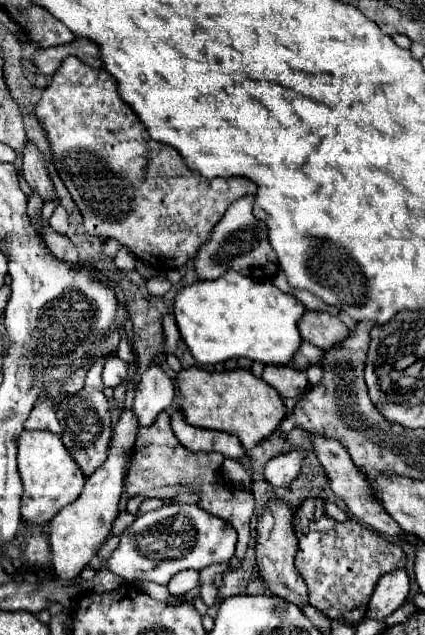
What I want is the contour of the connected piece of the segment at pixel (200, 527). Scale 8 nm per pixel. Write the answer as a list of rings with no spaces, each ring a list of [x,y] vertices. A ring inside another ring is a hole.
[[[175,503],[137,517],[135,523],[123,531],[121,543],[111,557],[101,559],[95,555],[87,567],[95,571],[111,569],[127,581],[141,579],[167,585],[169,579],[183,569],[201,571],[213,563],[229,561],[235,553],[235,543],[237,531],[227,521],[203,511],[199,505]]]

